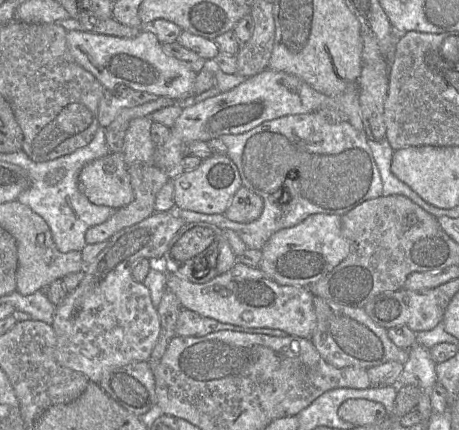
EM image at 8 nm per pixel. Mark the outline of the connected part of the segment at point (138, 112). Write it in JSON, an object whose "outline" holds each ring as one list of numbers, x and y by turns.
{"outline":[[158,97,151,101,133,108,122,110,113,122,105,128,106,143,110,153,122,153,124,137,130,122,134,119,150,116,153,112,172,106,177,101,168,97]]}

